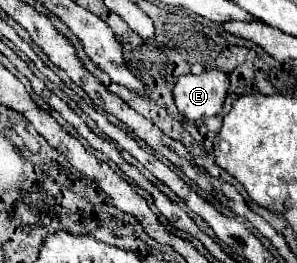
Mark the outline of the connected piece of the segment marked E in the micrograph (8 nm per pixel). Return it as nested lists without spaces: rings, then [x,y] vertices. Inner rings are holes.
[[[204,70],[200,76],[184,74],[174,86],[174,100],[184,120],[202,124],[204,118],[218,116],[228,96],[228,74]]]

